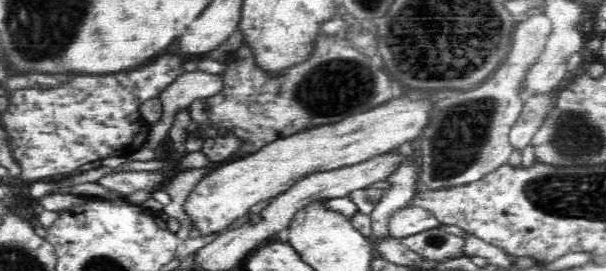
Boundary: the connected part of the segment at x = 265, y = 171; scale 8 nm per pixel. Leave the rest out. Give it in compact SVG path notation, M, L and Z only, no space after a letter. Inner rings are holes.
M394 98L373 110L350 116L337 124L323 125L310 130L298 132L292 136L284 137L264 146L259 152L238 155L234 160L221 163L193 188L183 206L191 223L187 225L192 236L207 235L224 232L238 221L240 216L248 213L251 206L266 199L274 199L282 192L286 192L298 180L316 174L336 170L344 166L358 164L370 158L384 155L396 148L410 142L417 142L422 129L428 124L430 110L436 102L430 100L408 100L408 98Z

